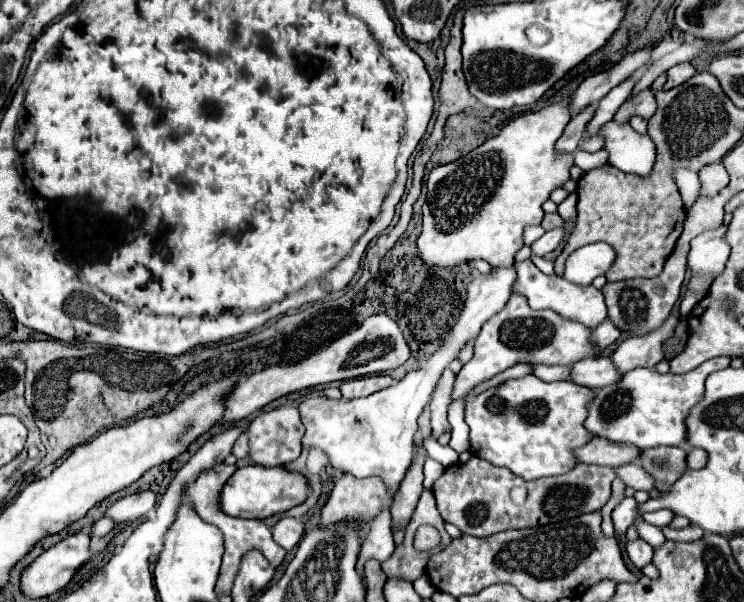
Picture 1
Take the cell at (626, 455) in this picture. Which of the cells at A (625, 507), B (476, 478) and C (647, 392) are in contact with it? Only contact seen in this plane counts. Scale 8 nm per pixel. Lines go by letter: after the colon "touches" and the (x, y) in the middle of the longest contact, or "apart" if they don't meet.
A: apart
B: touches (597, 464)
C: touches (620, 442)

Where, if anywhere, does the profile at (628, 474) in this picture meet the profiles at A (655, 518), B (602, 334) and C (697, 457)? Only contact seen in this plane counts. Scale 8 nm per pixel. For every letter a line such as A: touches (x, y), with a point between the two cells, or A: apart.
A: apart
B: apart
C: apart

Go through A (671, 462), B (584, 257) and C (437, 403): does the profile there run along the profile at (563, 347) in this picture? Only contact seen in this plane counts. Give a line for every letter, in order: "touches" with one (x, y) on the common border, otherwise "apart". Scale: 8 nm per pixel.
A: apart
B: apart
C: touches (452, 388)

